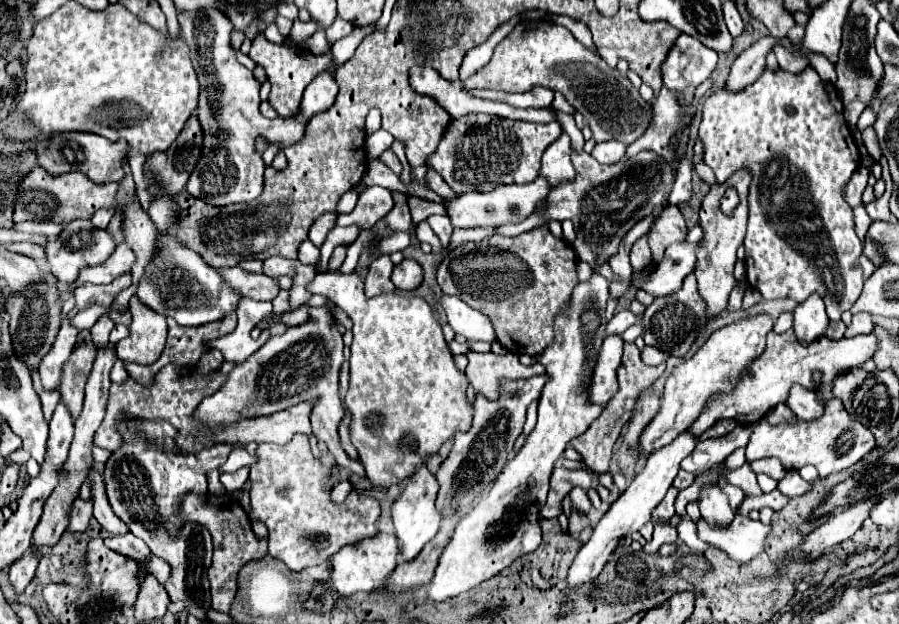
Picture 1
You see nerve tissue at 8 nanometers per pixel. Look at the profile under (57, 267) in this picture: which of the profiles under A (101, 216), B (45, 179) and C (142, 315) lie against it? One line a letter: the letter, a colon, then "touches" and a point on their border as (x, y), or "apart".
A: touches (96, 227)
B: touches (78, 218)
C: apart

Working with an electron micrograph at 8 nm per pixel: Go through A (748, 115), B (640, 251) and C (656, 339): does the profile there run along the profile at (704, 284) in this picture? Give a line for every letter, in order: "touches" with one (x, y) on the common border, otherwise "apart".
A: touches (747, 196)
B: apart
C: touches (701, 294)

